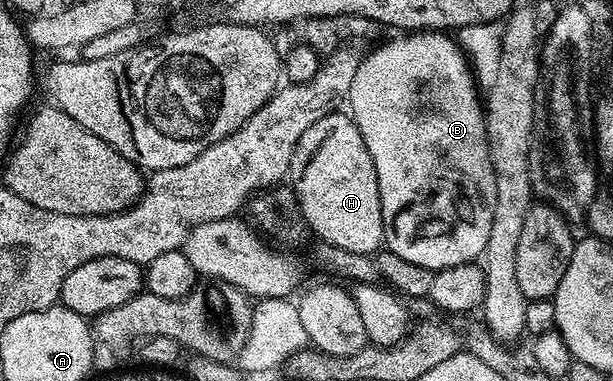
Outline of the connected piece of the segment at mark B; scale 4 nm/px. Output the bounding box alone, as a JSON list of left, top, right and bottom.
[345,29,495,272]

